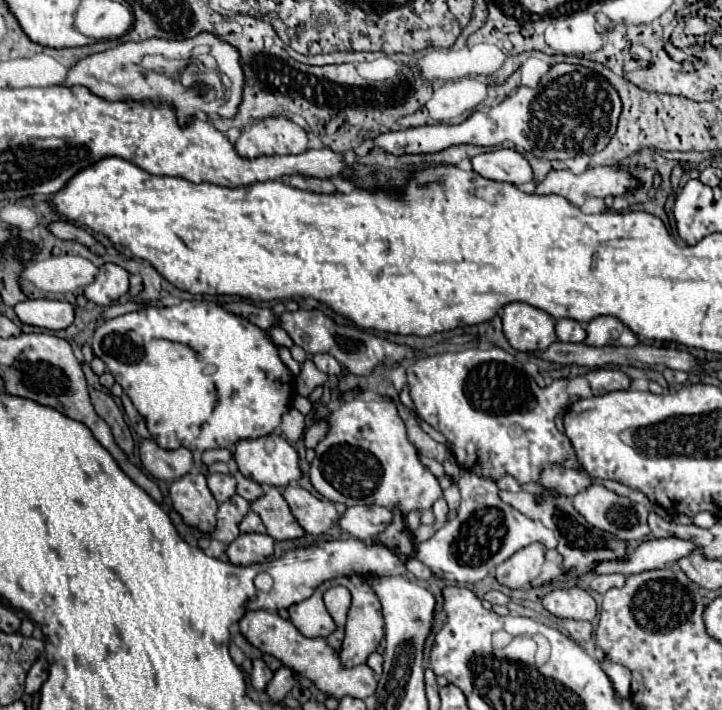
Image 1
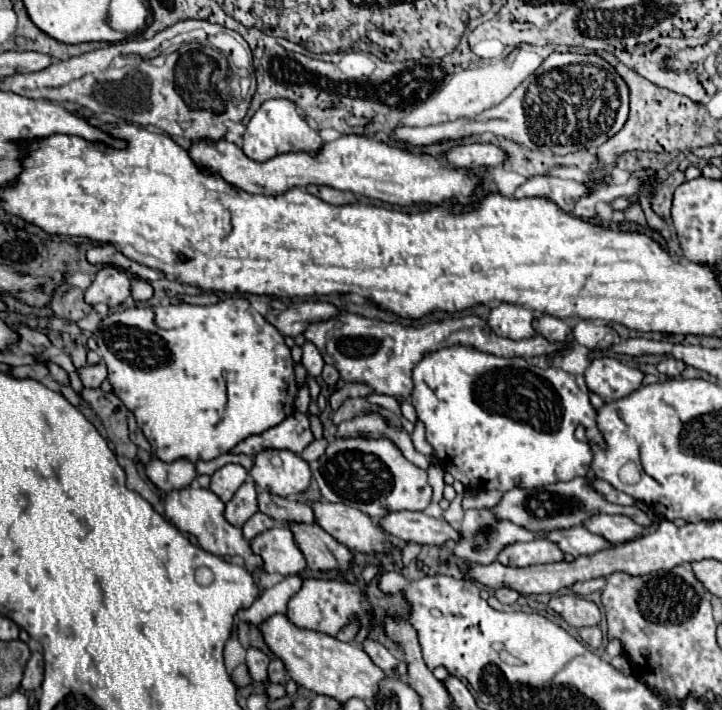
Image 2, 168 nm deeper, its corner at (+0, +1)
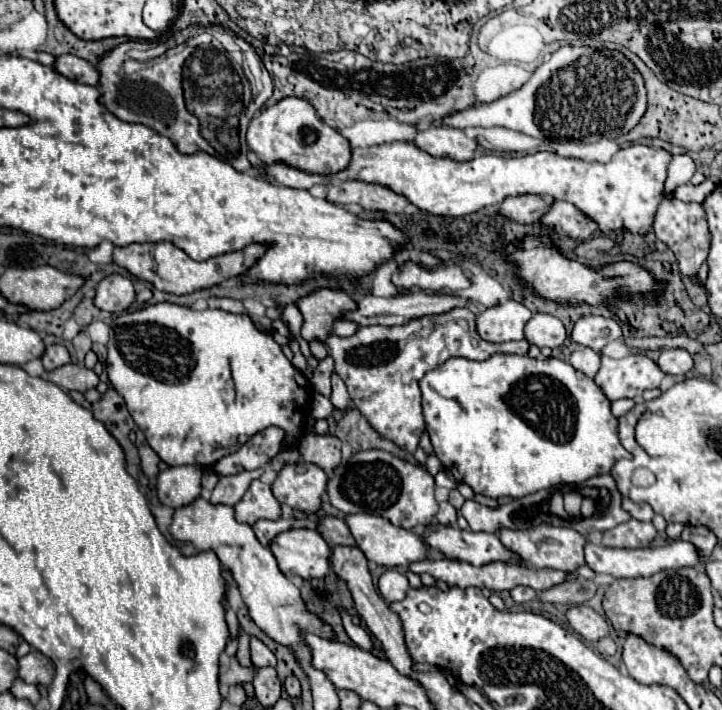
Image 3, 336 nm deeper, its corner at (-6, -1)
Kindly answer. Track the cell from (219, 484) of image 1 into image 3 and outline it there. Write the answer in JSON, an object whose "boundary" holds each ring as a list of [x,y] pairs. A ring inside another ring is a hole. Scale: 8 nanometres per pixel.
{"boundary":[[[256,468],[252,472],[240,472],[236,476],[222,476],[216,484],[216,488],[212,490],[212,496],[210,496],[210,504],[228,504],[228,506],[234,506],[242,496],[244,492],[248,490],[250,482],[260,478],[262,476],[262,468]]]}

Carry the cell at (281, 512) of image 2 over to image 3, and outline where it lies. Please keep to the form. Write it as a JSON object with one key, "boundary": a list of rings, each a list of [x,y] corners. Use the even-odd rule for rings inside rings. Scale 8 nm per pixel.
{"boundary":[[[326,516],[318,524],[318,532],[328,540],[332,546],[356,546],[354,536],[350,534],[350,528],[346,526],[344,520],[336,516]]]}

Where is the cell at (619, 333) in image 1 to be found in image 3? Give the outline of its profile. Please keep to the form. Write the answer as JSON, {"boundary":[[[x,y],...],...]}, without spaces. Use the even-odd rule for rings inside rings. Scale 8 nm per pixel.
{"boundary":[[[582,316],[572,330],[574,342],[588,346],[596,352],[600,352],[600,348],[604,348],[608,342],[620,336],[622,336],[622,328],[618,326],[618,322],[604,316]]]}

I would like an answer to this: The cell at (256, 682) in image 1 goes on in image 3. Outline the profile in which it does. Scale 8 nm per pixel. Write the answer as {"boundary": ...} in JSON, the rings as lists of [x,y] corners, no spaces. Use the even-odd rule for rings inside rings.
{"boundary":[[[250,636],[250,658],[252,658],[252,664],[254,664],[256,668],[276,666],[274,654],[264,646],[264,642],[260,642],[260,640],[254,638],[254,636]]]}

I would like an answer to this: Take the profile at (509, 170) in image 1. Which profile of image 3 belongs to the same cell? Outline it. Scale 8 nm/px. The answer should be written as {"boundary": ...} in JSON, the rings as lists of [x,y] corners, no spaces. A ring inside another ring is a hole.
{"boundary":[[[446,124],[418,130],[414,146],[432,156],[444,156],[452,160],[470,160],[472,156],[476,156],[476,140],[468,138],[460,128]]]}

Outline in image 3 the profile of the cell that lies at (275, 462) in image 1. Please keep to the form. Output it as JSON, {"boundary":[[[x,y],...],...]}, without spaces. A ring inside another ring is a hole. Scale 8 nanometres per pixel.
{"boundary":[[[286,464],[272,484],[272,492],[280,504],[288,504],[304,514],[316,514],[322,508],[322,494],[326,490],[326,474],[314,464]]]}

